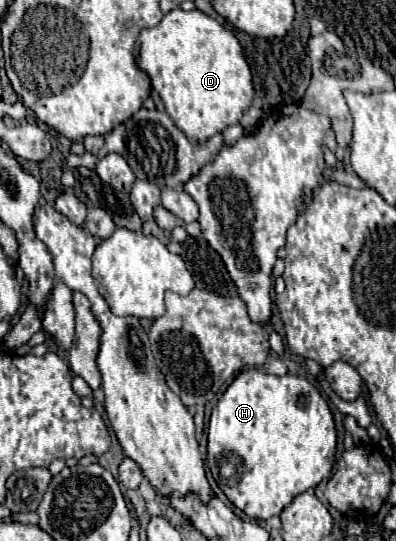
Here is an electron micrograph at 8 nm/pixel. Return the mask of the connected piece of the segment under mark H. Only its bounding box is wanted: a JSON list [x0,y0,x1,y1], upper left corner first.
[207,369,337,521]

